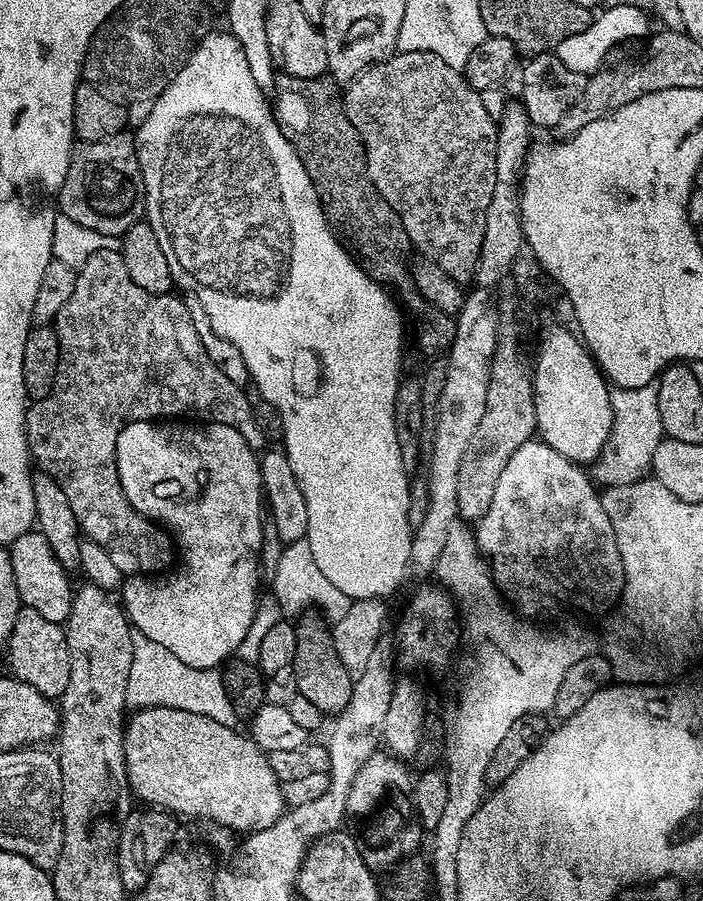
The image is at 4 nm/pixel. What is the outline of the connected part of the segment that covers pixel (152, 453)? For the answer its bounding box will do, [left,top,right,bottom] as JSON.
[116,419,262,670]

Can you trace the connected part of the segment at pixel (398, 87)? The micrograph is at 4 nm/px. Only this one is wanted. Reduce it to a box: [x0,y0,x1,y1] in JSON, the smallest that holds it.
[342,51,495,286]

